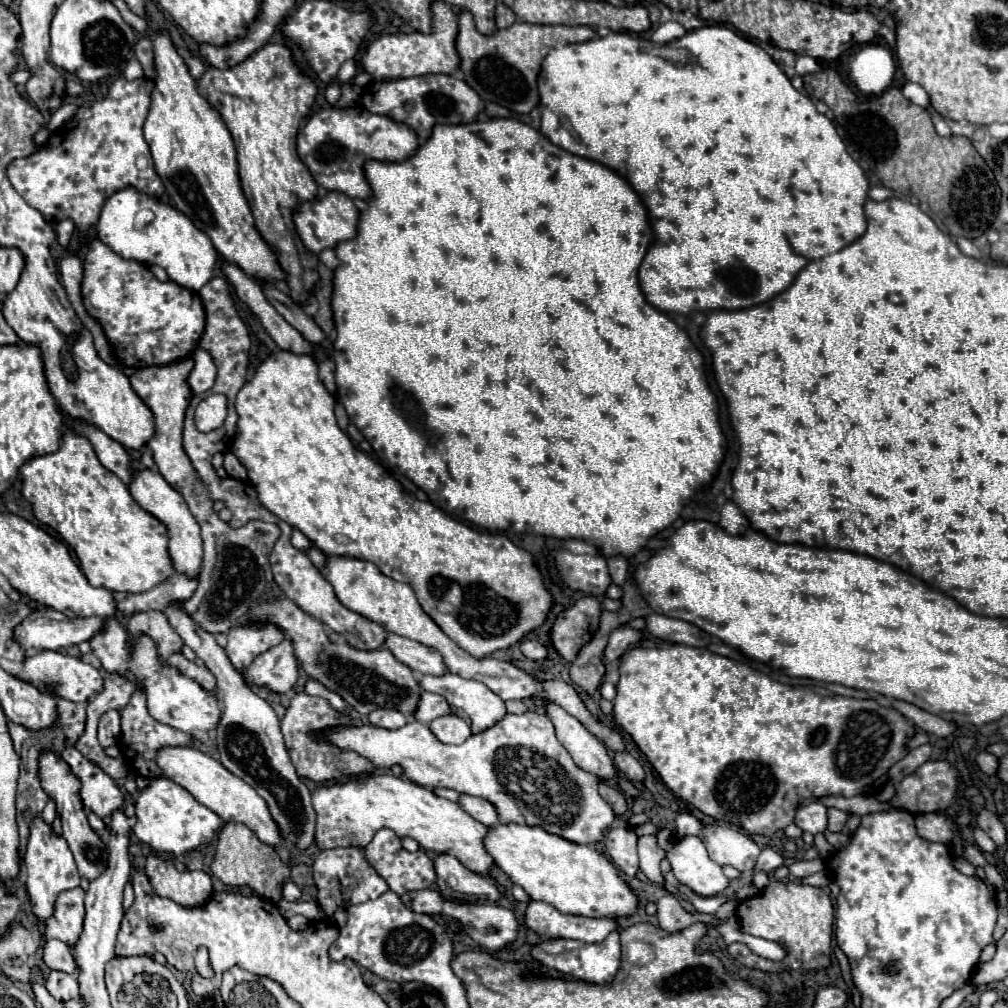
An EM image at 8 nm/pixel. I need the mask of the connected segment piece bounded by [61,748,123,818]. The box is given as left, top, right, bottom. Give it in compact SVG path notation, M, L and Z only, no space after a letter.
M77 748L63 750L61 758L69 764L71 774L79 778L79 796L87 810L95 812L99 818L107 818L123 806L123 794L113 778L109 778L99 766L87 760Z

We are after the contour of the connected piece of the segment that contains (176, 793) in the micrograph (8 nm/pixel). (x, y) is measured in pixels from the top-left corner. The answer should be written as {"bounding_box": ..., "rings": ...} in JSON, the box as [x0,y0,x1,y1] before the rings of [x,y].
{"bounding_box":[133,776,223,856],"rings":[[[164,776],[152,778],[149,786],[141,790],[135,802],[135,812],[137,824],[133,826],[133,834],[141,842],[155,846],[157,852],[167,852],[173,856],[183,856],[193,850],[205,850],[207,846],[211,846],[211,842],[219,834],[219,828],[223,826],[223,820],[215,812],[199,804],[185,788]]]}

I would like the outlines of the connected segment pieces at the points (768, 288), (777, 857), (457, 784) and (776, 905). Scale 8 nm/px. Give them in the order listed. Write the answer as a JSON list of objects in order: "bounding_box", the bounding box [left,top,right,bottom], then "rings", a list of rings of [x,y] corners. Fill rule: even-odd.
[{"bounding_box":[539,26,869,314],"rings":[[[703,26],[699,30],[687,32],[683,38],[669,44],[671,48],[687,48],[697,58],[697,66],[685,68],[677,68],[659,56],[641,52],[643,46],[653,44],[641,38],[633,38],[625,32],[617,32],[605,38],[593,38],[583,44],[567,44],[553,48],[553,52],[543,60],[539,74],[539,94],[541,94],[539,108],[543,114],[541,132],[555,146],[575,156],[595,160],[613,170],[627,170],[627,180],[645,202],[649,210],[649,224],[655,232],[655,238],[659,240],[651,244],[639,268],[641,290],[649,304],[667,314],[671,312],[689,314],[693,310],[709,312],[709,310],[751,308],[775,298],[775,294],[791,286],[791,282],[807,262],[839,252],[843,246],[849,246],[851,242],[863,236],[863,230],[867,228],[863,206],[867,202],[869,192],[869,180],[863,168],[847,154],[845,144],[839,138],[833,122],[825,114],[819,114],[815,104],[805,94],[797,92],[791,86],[785,72],[773,62],[773,58],[761,46],[735,34],[727,26]]]},{"bounding_box":[757,848,783,872],"rings":[[[763,848],[761,850],[761,854],[759,854],[759,858],[757,858],[757,870],[763,870],[763,872],[773,872],[775,868],[779,868],[783,864],[783,858],[781,858],[781,854],[777,854],[775,850],[771,850],[771,848]]]},{"bounding_box":[313,712,615,844],"rings":[[[525,712],[521,716],[517,714],[507,714],[501,722],[497,722],[493,728],[483,730],[479,734],[473,734],[467,738],[461,746],[453,744],[443,744],[431,734],[427,724],[411,720],[407,726],[399,730],[385,730],[377,726],[349,726],[349,728],[327,728],[321,732],[313,732],[313,738],[331,742],[331,746],[343,750],[343,752],[357,752],[359,756],[367,758],[373,762],[377,768],[391,768],[399,764],[403,768],[403,776],[415,784],[421,784],[425,788],[451,788],[457,790],[459,794],[471,794],[489,800],[497,812],[499,812],[499,822],[515,822],[515,824],[529,824],[529,826],[539,826],[551,834],[563,836],[575,844],[595,844],[603,838],[605,830],[613,824],[615,814],[609,808],[609,804],[599,796],[597,786],[599,778],[581,770],[575,766],[571,754],[559,744],[555,736],[555,726],[553,722],[537,712]],[[499,762],[503,762],[503,784],[499,778]]]},{"bounding_box":[737,880,833,970],"rings":[[[771,880],[763,894],[757,894],[737,906],[741,930],[751,936],[773,940],[787,950],[785,964],[793,970],[825,970],[831,966],[833,902],[831,896],[813,886],[799,882],[781,884]]]}]

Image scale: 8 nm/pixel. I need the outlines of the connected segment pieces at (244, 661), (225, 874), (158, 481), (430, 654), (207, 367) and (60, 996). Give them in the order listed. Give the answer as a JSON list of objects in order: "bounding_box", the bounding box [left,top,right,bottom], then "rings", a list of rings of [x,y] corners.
[{"bounding_box":[225,622,285,670],"rings":[[[251,622],[227,632],[225,652],[237,670],[245,670],[255,656],[277,646],[285,634],[273,622]]]},{"bounding_box":[211,822,289,902],"rings":[[[229,822],[223,826],[217,842],[217,852],[215,852],[215,862],[211,864],[211,870],[217,878],[221,878],[229,886],[249,886],[253,888],[259,896],[279,902],[281,900],[281,890],[283,890],[283,880],[289,878],[289,868],[281,862],[277,856],[275,848],[261,842],[253,830],[249,830],[245,824],[235,824]]]},{"bounding_box":[129,470,203,578],"rings":[[[151,470],[137,472],[133,482],[129,484],[129,492],[143,510],[147,510],[151,516],[155,516],[159,522],[163,522],[167,526],[169,556],[173,560],[175,572],[183,572],[189,578],[197,578],[199,570],[201,570],[201,562],[203,562],[203,540],[201,540],[201,534],[199,534],[199,524],[191,516],[191,512],[187,508],[187,504],[183,502],[181,494],[177,490],[173,490],[163,480],[161,474],[151,472]]]},{"bounding_box":[385,634,449,676],"rings":[[[387,634],[385,648],[389,648],[393,656],[405,666],[409,666],[415,674],[443,676],[449,672],[441,654],[435,648],[423,646],[421,642],[415,642],[415,640],[397,636],[397,634]]]},{"bounding_box":[189,348,217,394],"rings":[[[197,348],[193,352],[193,360],[195,360],[195,368],[189,374],[189,386],[193,394],[201,394],[201,392],[207,392],[215,384],[217,370],[215,370],[215,362],[211,354],[207,354],[207,350],[203,348]]]},{"bounding_box":[45,970,79,1000],"rings":[[[53,970],[47,976],[45,988],[57,1000],[69,1000],[69,998],[79,996],[79,982],[77,982],[75,974],[67,974],[67,972],[59,972],[59,970]]]}]

